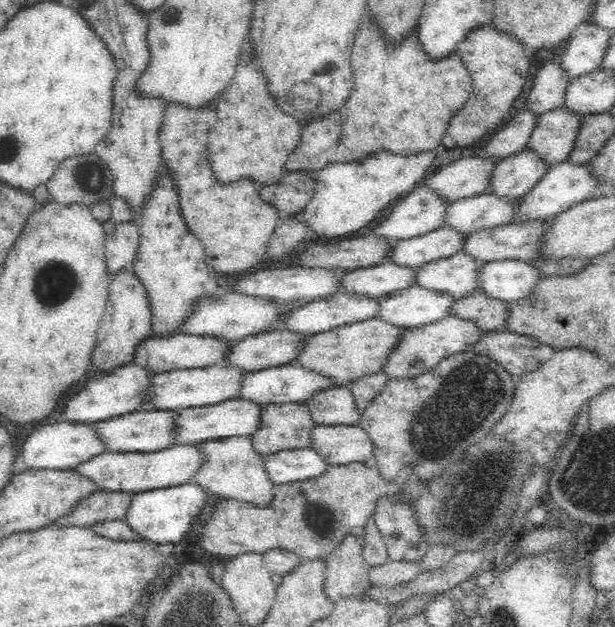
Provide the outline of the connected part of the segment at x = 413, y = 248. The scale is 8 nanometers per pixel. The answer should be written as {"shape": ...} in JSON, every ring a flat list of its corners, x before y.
{"shape":[[443,226,416,238,402,239,394,243,394,252,387,261,399,266,421,267,457,254,467,244,471,233]]}

